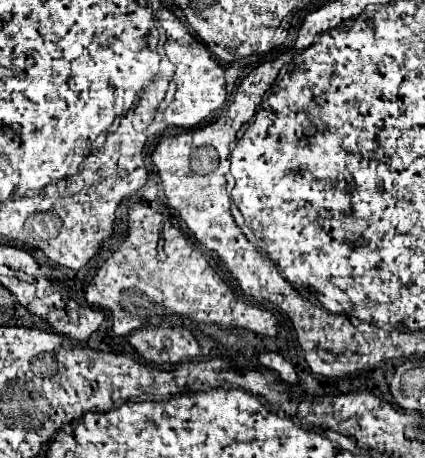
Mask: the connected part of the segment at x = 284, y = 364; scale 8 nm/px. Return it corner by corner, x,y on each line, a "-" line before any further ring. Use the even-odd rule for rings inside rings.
262,353
262,355
260,355
260,363
262,363
264,367
276,371
282,381
286,381
286,383
298,387
296,371
294,371
294,367
292,367
282,355
278,355
278,353

